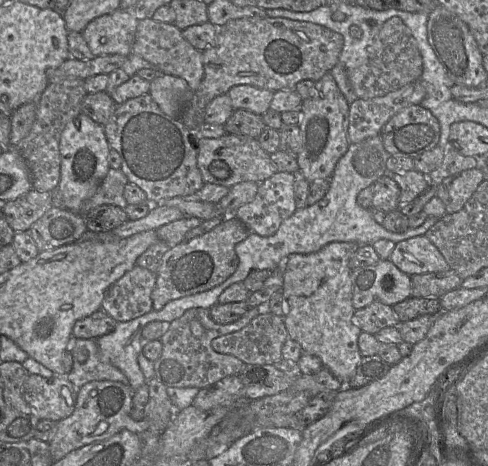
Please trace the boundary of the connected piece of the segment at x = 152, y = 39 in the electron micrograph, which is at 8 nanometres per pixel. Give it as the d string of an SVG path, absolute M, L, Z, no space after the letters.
M147 18L139 21L133 43L133 54L142 57L160 74L168 74L184 79L195 92L204 76L202 51L194 48L174 23L162 23Z

